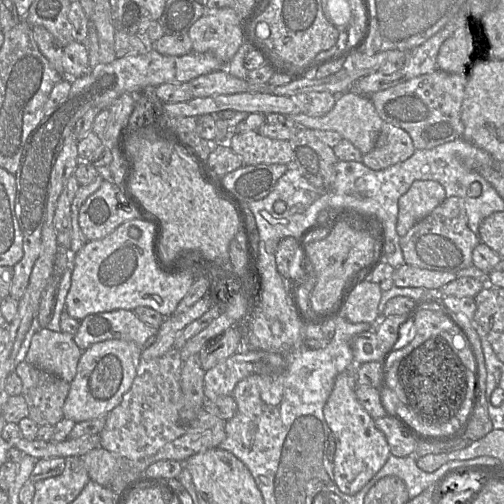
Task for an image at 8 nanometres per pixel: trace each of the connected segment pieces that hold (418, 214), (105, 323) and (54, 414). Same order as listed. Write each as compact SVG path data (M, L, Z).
M415 181L398 202L396 230L400 237L427 217L447 198L445 189L437 181Z
M114 310L86 316L80 321L73 338L82 351L95 343L110 339L130 341L143 348L145 342L156 336L157 332L157 328L139 320L134 311Z
M23 361L15 367L22 381L24 397L29 415L39 427L55 426L63 416L63 407L70 390L70 383L42 371Z

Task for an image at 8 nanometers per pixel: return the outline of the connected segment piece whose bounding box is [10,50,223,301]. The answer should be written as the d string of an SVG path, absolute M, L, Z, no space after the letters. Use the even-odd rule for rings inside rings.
M155 50L140 56L128 56L115 59L108 64L98 64L82 77L71 79L71 89L68 96L55 108L44 115L37 128L27 136L22 155L20 169L14 174L16 182L15 215L18 220L23 240L23 257L13 266L13 278L10 287L10 297L20 301L28 286L32 268L41 253L42 228L48 213L50 180L55 161L62 149L64 140L73 133L76 122L91 108L108 109L109 106L125 93L136 95L137 98L152 95L152 91L161 84L182 84L222 68L220 61L211 53L190 52L183 56L166 56Z

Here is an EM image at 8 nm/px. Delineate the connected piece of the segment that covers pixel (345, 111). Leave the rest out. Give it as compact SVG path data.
M346 91L339 95L333 109L324 116L311 117L299 113L289 115L287 119L292 119L312 130L335 131L339 133L343 139L350 141L362 155L373 150L384 123L369 96L357 93L357 91Z

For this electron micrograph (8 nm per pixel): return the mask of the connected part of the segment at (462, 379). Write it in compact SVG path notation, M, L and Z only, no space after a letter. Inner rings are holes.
M432 336L405 356L398 368L398 380L409 405L427 423L444 423L459 410L467 393L466 367L442 336Z

